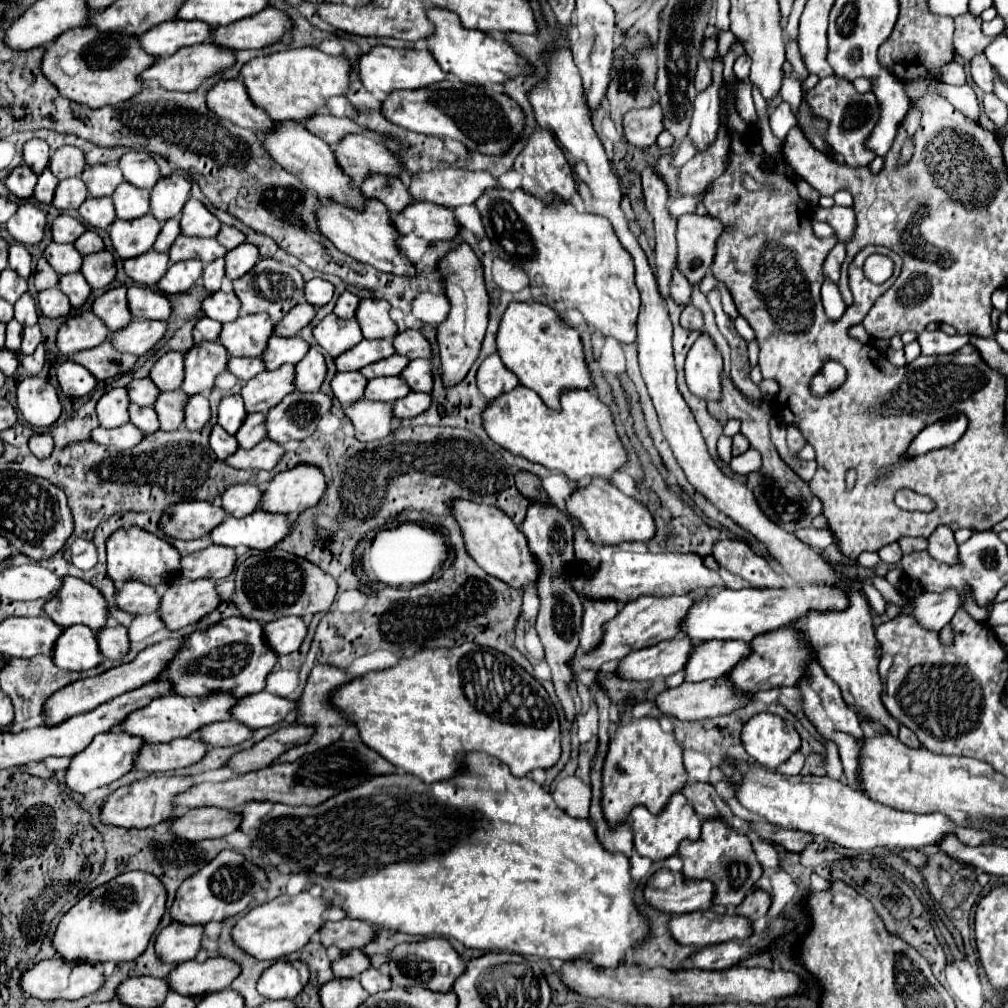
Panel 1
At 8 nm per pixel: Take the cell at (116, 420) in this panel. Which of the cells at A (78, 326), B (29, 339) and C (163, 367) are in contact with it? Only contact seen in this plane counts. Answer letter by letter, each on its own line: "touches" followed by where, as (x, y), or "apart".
A: apart
B: apart
C: apart

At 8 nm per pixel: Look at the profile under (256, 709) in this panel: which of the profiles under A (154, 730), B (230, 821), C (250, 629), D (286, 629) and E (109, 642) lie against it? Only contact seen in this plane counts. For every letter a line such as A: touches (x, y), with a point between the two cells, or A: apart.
A: touches (232, 708)
B: apart
C: touches (252, 694)
D: apart
E: apart

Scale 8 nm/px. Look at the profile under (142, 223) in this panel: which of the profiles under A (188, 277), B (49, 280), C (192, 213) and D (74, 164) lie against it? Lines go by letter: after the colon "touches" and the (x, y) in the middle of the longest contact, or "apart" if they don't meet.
A: apart
B: apart
C: apart
D: apart

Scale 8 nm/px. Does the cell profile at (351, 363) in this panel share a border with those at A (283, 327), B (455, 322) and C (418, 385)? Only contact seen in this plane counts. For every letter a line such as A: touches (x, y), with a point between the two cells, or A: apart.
A: apart
B: apart
C: apart

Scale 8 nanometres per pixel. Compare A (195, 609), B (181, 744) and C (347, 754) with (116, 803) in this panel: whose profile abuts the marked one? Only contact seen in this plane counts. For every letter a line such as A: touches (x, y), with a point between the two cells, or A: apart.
A: apart
B: touches (158, 773)
C: touches (177, 795)

